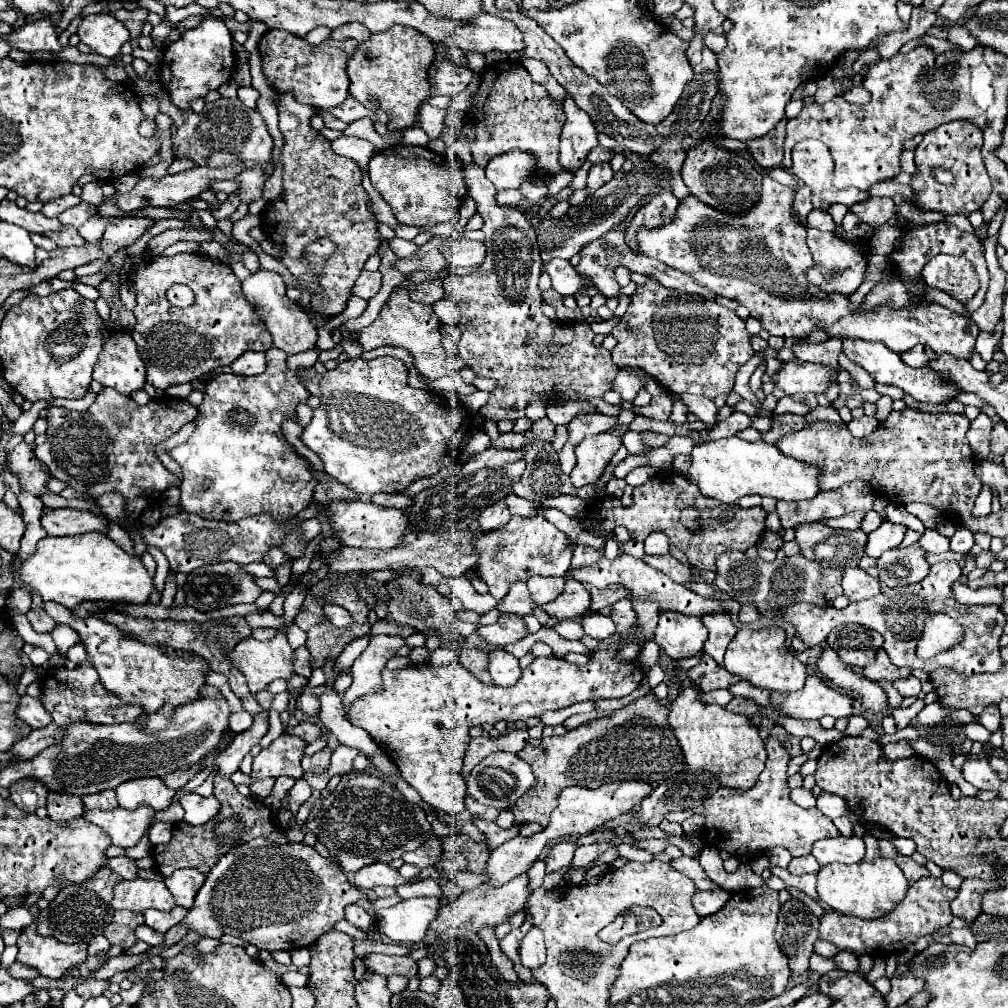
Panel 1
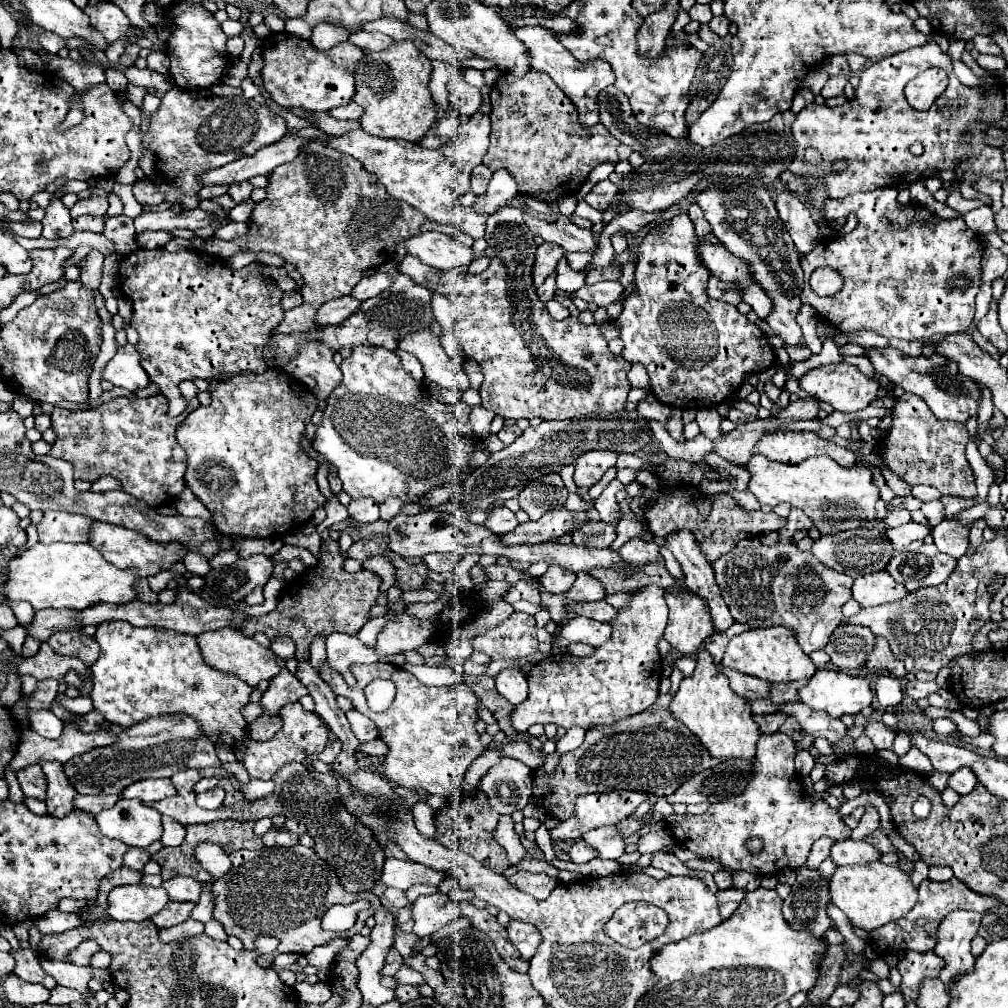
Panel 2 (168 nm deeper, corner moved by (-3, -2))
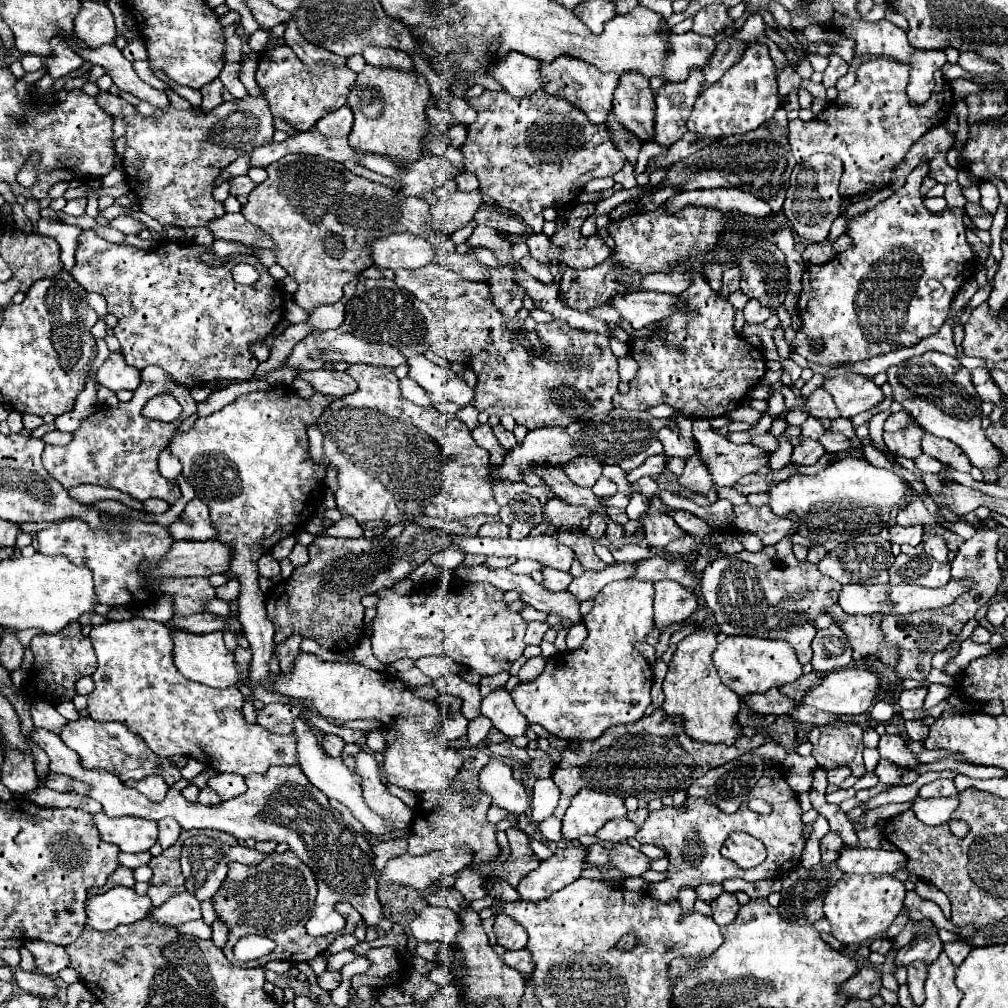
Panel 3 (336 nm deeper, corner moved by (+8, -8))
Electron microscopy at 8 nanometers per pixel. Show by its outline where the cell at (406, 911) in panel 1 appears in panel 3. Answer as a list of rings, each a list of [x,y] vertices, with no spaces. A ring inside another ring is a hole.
[[[426,905],[410,923],[410,931],[416,941],[450,943],[458,933],[458,923],[458,915],[452,909]]]

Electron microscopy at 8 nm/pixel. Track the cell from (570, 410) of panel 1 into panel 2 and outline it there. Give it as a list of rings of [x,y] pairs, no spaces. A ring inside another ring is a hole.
[[[649,421],[649,424],[655,440],[661,444],[662,450],[673,459],[701,463],[705,459],[705,455],[711,451],[711,441],[709,439],[693,439],[693,441],[678,443],[656,421]]]

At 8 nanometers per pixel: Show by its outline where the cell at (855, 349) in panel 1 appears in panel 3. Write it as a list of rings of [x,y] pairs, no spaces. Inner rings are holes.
[[[930,351],[912,357],[900,365],[892,365],[886,373],[894,393],[894,401],[904,405],[904,409],[918,421],[920,427],[924,427],[936,437],[946,437],[952,443],[956,443],[966,453],[972,465],[976,465],[978,469],[986,469],[986,483],[994,483],[998,479],[998,475],[992,469],[1002,461],[1000,451],[986,439],[980,427],[982,401],[972,385],[970,371],[962,367],[956,357]]]

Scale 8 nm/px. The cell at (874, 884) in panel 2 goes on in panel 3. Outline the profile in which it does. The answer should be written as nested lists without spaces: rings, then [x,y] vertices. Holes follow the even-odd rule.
[[[844,875],[842,879],[836,881],[836,885],[824,897],[824,913],[826,913],[826,919],[832,925],[832,935],[844,945],[864,943],[868,939],[878,937],[880,933],[884,933],[892,925],[892,921],[902,911],[902,907],[904,907],[904,893],[906,893],[904,883],[898,881],[892,875]]]

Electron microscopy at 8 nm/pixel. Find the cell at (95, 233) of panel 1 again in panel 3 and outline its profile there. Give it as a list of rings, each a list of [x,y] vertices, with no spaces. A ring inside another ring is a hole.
[[[120,215],[120,217],[116,217],[116,219],[112,219],[110,221],[110,225],[114,227],[114,229],[118,229],[118,231],[122,231],[122,233],[134,233],[134,235],[138,235],[142,229],[148,229],[146,225],[140,225],[140,223],[136,223],[132,217],[128,217],[128,215]]]

